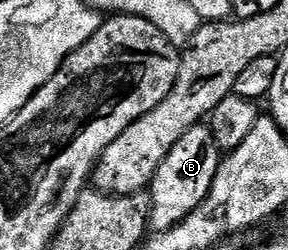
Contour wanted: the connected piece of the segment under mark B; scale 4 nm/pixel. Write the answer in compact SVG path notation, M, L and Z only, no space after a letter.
M207 124L195 125L193 129L186 131L186 135L182 135L182 139L178 139L178 143L174 143L170 155L162 159L162 167L158 167L150 186L152 195L150 225L155 232L166 232L174 228L203 203L214 183L221 160L222 150Z

